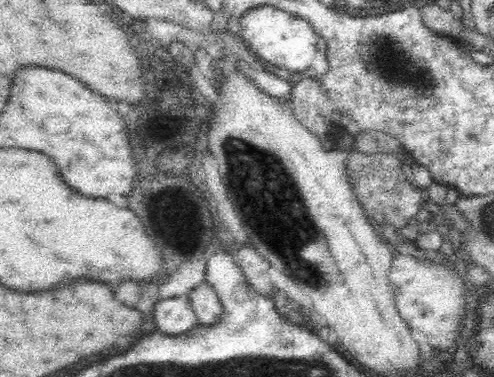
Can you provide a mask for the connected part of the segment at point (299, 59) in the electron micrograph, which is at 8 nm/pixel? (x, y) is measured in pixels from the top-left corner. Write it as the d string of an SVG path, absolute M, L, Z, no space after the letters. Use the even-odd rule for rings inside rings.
M263 4L248 9L239 17L240 34L252 52L260 59L267 60L277 67L294 70L294 72L311 72L311 62L318 52L318 34L310 21L290 14L274 5Z

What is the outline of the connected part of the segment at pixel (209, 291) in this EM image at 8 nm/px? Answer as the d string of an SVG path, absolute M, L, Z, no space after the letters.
M202 282L198 288L194 288L189 298L200 325L212 327L222 321L223 307L212 286Z

